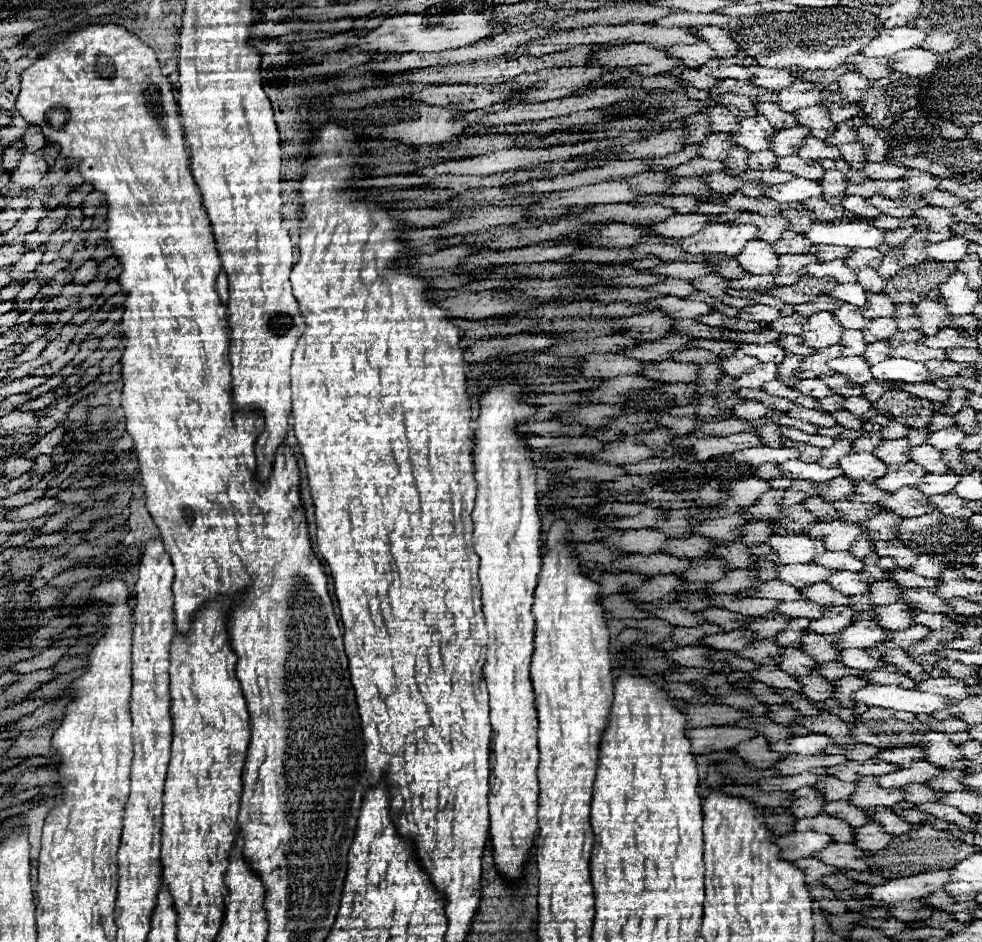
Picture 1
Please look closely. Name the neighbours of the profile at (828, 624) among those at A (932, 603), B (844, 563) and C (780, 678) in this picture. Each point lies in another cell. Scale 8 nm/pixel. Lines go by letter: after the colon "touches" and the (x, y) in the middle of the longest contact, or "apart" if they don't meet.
A: apart
B: apart
C: apart

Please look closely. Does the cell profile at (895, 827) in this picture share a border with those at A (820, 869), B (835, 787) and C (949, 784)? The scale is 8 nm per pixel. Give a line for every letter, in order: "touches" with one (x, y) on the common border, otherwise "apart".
A: apart
B: apart
C: apart

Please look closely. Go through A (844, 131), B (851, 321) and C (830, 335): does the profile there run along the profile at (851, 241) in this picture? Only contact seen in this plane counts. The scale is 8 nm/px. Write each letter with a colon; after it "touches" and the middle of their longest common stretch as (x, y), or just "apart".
A: apart
B: apart
C: apart

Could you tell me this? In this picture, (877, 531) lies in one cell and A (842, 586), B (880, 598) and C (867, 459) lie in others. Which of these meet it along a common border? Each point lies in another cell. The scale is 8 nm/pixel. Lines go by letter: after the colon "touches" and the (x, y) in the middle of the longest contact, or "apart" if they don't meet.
A: apart
B: apart
C: apart

